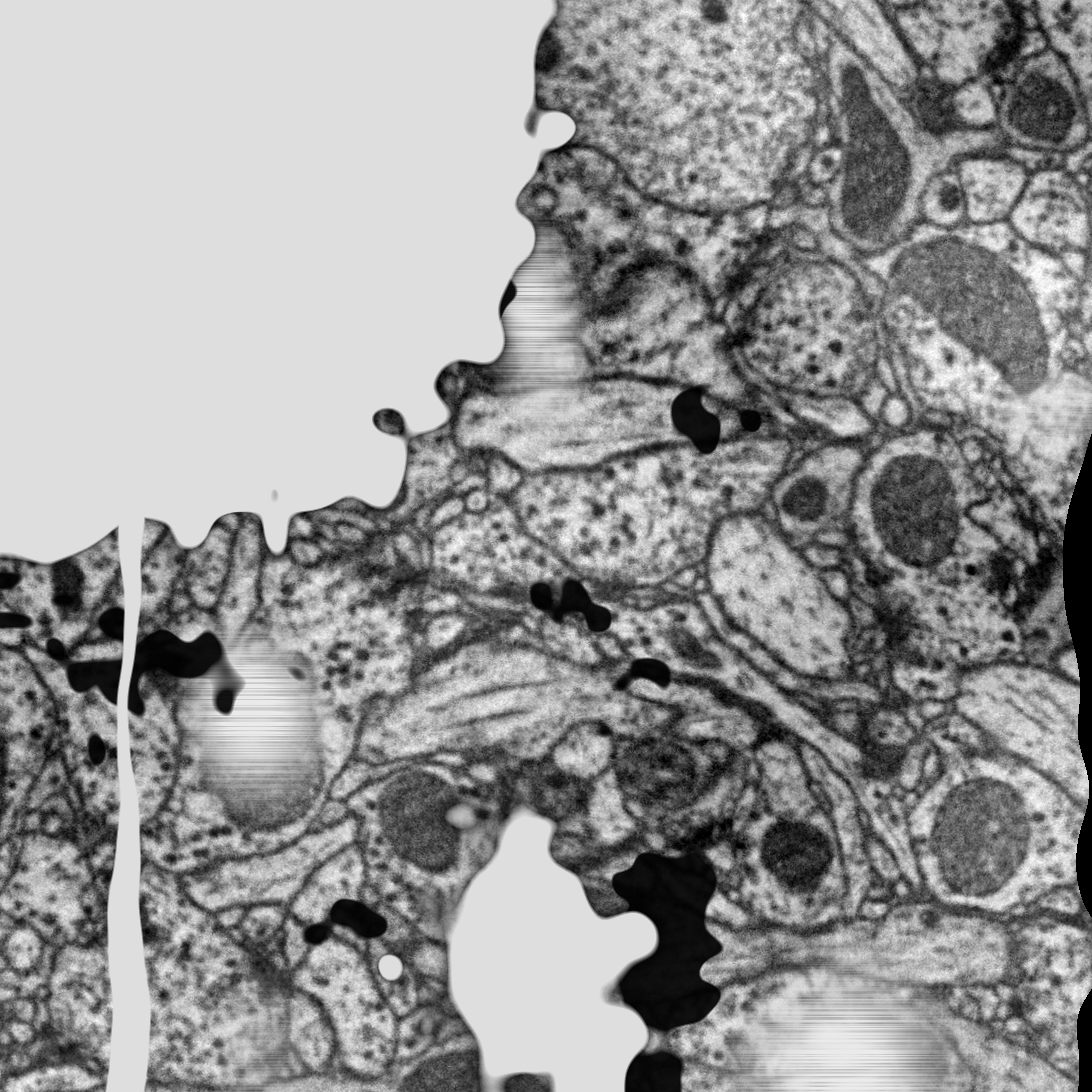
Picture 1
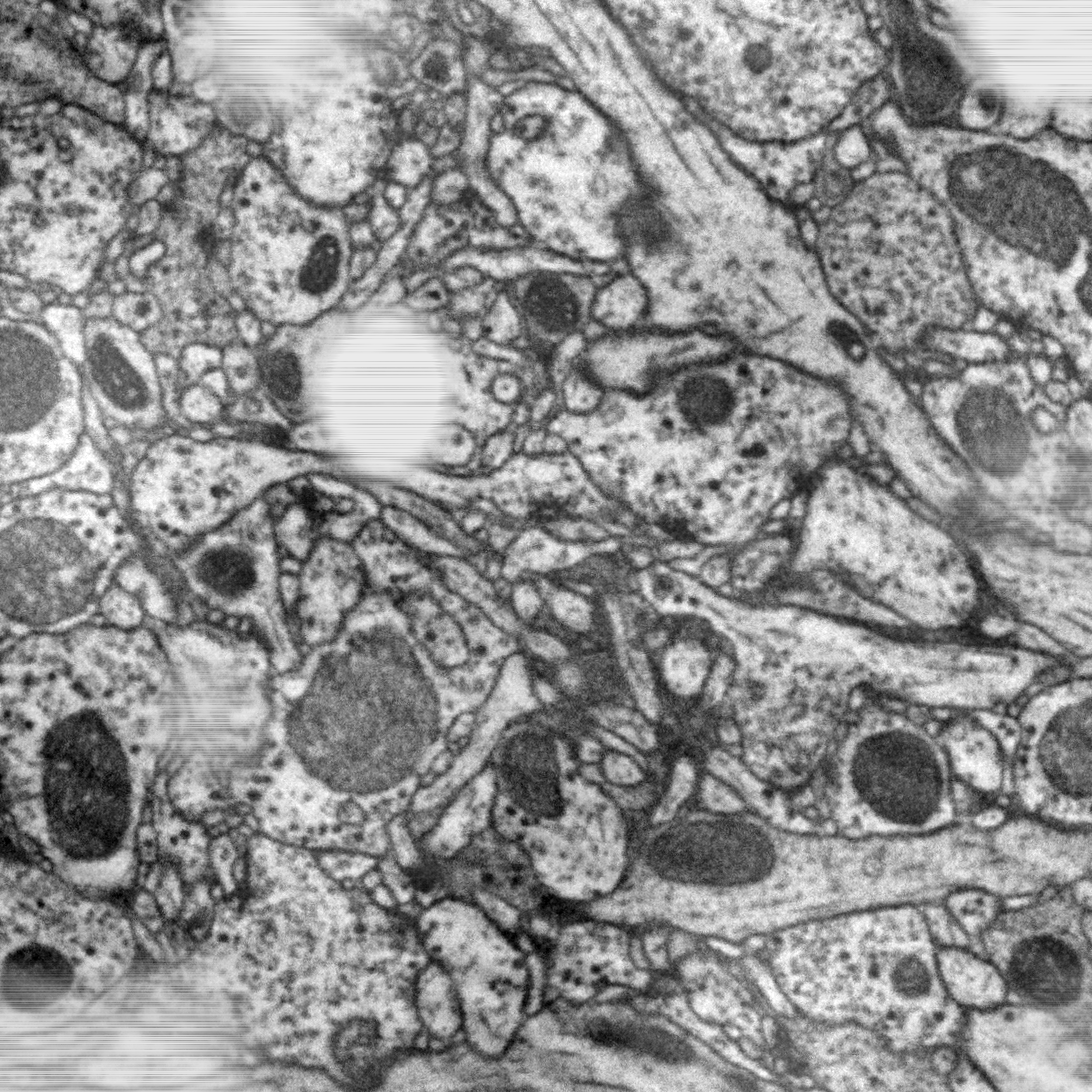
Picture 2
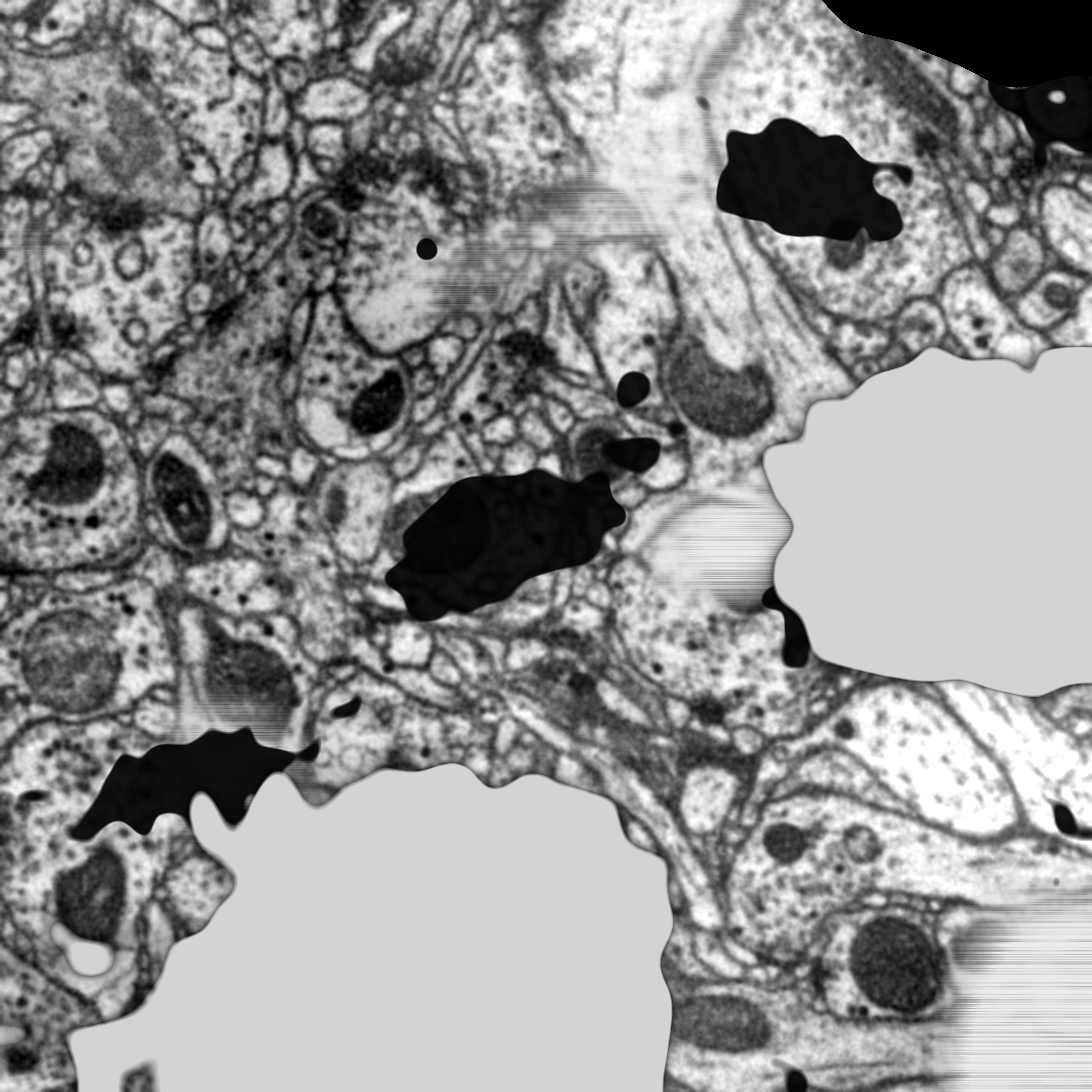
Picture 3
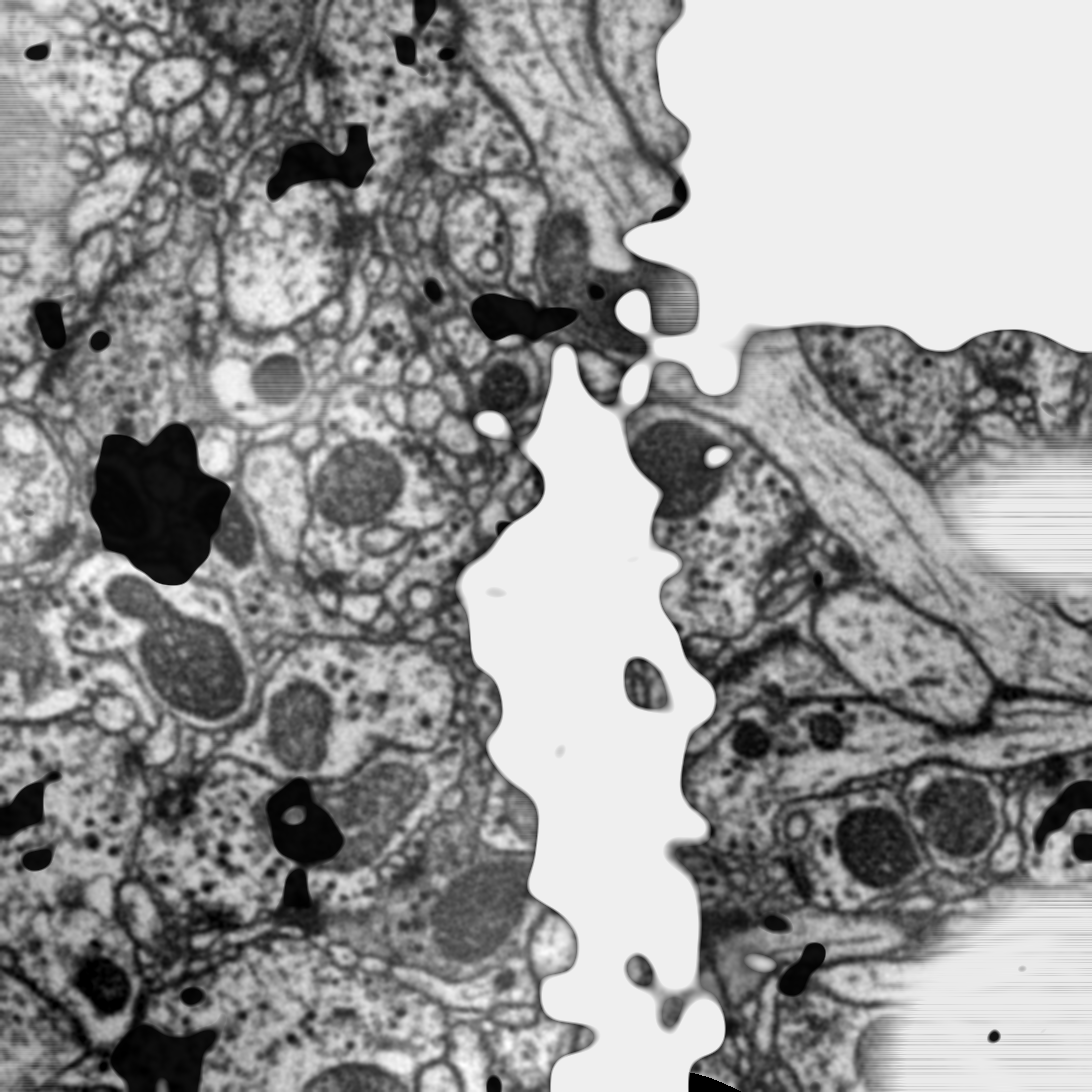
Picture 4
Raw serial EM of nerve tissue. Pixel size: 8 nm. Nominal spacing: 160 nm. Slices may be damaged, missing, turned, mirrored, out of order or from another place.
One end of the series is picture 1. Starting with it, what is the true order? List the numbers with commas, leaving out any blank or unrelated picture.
1, 2, 3, 4

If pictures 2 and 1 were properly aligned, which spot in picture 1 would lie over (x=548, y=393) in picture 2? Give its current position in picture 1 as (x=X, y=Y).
(x=480, y=455)

